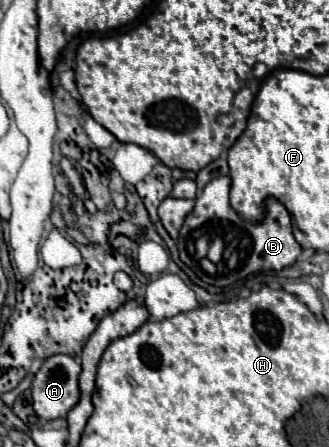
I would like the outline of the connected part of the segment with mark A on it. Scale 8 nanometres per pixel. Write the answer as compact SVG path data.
M50 355L32 381L32 407L40 419L66 417L80 399L78 375L82 367L70 355Z

